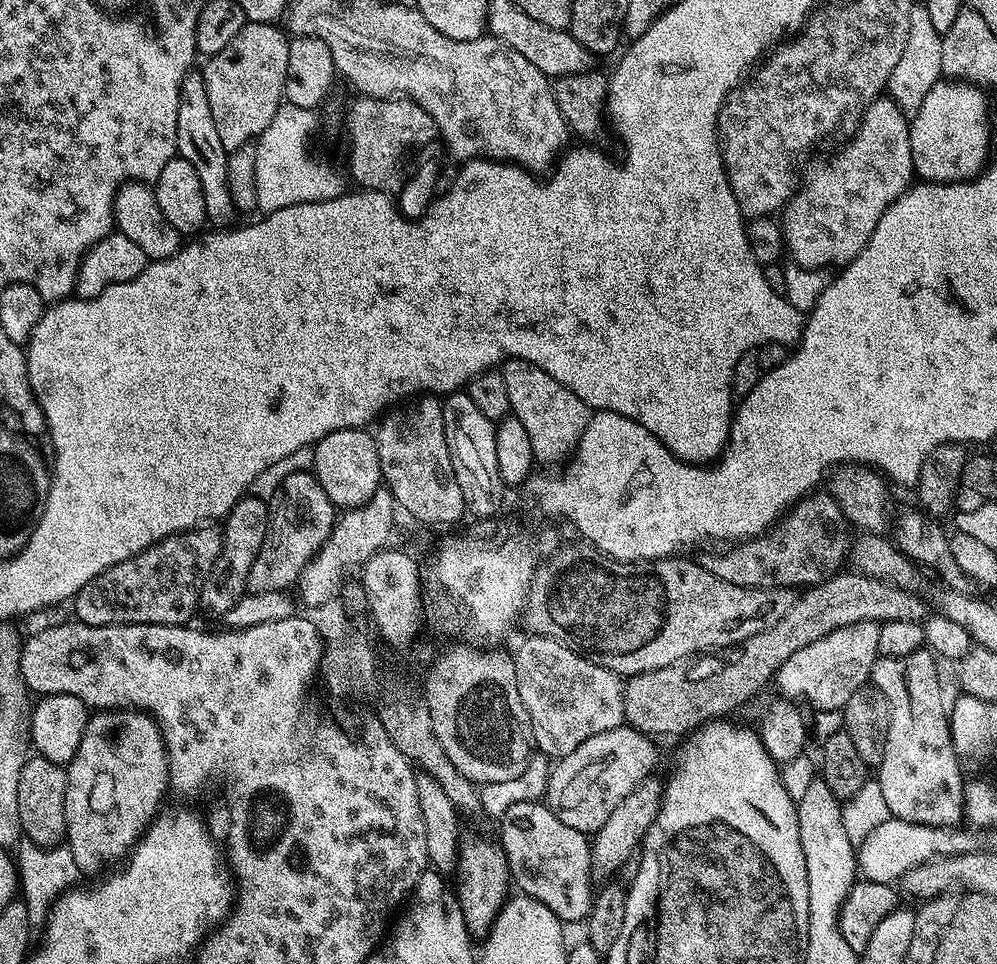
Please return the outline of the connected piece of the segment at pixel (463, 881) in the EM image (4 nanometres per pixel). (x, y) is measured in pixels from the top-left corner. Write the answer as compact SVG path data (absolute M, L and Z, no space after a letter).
M465 839L460 845L458 859L454 865L455 876L454 895L460 903L468 935L473 941L483 941L510 899L508 888L510 889L512 884L512 875L504 849L496 842L475 844L474 841Z

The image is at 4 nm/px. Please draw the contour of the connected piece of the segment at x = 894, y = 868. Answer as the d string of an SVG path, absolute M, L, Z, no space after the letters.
M890 817L876 826L856 848L856 864L859 875L868 881L892 884L914 866L934 861L938 857L960 856L962 853L976 852L981 849L980 835L977 831L964 826L950 827L922 826L904 819Z

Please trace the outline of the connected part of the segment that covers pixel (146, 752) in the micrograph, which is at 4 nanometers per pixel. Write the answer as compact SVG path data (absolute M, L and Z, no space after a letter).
M130 708L100 710L89 715L86 734L78 754L66 765L66 846L74 854L81 874L96 872L107 864L123 861L136 847L136 841L148 831L149 824L161 811L160 799L169 791L168 751L164 749L164 733L147 712Z

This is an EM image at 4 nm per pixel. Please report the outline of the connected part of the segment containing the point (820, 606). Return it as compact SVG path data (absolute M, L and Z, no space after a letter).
M841 570L836 575L831 576L828 580L824 580L821 584L813 584L811 588L801 591L796 597L796 601L790 606L790 610L786 610L786 614L782 614L782 618L778 618L778 622L774 626L770 626L766 630L762 630L758 634L754 634L750 638L746 638L744 643L737 644L731 648L721 648L713 651L711 654L700 654L695 658L689 659L687 662L671 664L665 668L658 670L650 670L649 672L639 672L637 676L630 676L624 680L624 719L627 727L635 728L637 732L643 732L649 738L657 738L656 736L680 736L691 733L693 730L701 727L705 722L713 721L715 718L724 718L727 712L732 712L735 708L740 708L747 702L751 696L756 696L763 690L767 684L775 677L777 670L782 666L782 662L786 662L786 658L790 658L790 654L794 654L797 650L802 650L802 646L810 646L810 642L818 642L818 638L822 638L826 634L830 634L834 630L838 630L842 626L848 626L854 622L862 620L874 620L883 622L885 620L897 620L898 622L917 622L923 621L924 604L926 608L926 600L923 595L913 594L902 590L898 586L894 586L887 580L879 580L873 576L863 576L861 572L855 570Z

